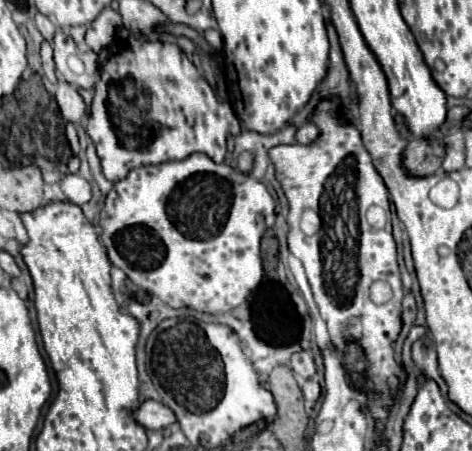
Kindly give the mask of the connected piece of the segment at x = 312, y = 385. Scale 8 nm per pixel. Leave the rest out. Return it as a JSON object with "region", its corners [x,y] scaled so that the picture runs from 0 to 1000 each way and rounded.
{"region":[[[650,843],[650,847],[642,851],[642,878],[646,878],[646,887],[667,891],[667,887],[680,878],[680,856],[676,856],[676,847],[672,847],[672,843]]]}

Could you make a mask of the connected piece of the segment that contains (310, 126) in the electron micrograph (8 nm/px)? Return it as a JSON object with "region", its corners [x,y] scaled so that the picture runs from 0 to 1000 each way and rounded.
{"region":[[[650,271],[629,288],[629,315],[633,319],[663,319],[676,306],[676,284],[663,271]]]}

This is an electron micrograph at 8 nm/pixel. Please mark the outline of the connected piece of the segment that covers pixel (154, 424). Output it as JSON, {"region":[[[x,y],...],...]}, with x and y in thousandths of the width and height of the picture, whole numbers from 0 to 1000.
{"region":[[[307,887],[282,918],[294,940],[303,940],[311,953],[337,953],[337,949],[354,949],[362,940],[375,936],[367,909],[358,909],[358,900],[328,891],[328,887]]]}

